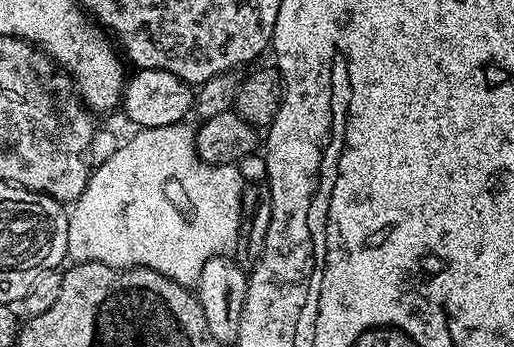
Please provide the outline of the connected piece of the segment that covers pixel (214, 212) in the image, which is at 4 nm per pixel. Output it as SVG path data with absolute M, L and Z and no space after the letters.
M188 123L179 125L167 125L166 127L150 127L149 129L137 128L136 134L129 141L125 140L106 159L106 163L95 166L88 174L88 186L84 188L82 195L71 206L68 213L68 244L88 245L87 260L101 261L115 269L153 269L162 275L166 275L172 281L189 287L195 286L202 275L202 267L211 257L228 255L236 248L238 231L240 230L240 216L242 215L242 191L246 182L239 173L236 165L208 165L196 154L196 129L188 126Z

